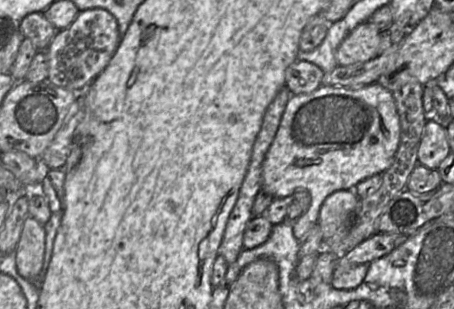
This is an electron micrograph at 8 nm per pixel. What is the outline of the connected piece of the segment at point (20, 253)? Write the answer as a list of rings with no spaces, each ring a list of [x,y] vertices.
[[[28,215],[16,246],[16,267],[25,279],[34,279],[42,269],[46,232],[44,225]]]

